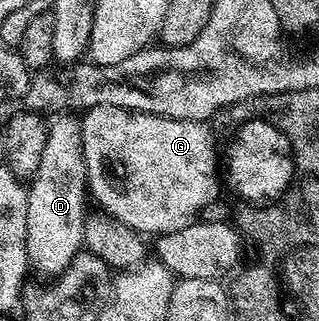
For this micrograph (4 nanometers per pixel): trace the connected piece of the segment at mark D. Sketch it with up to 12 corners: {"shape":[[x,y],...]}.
{"shape":[[50,119],[26,208],[28,263],[56,276],[85,239],[81,120]]}

